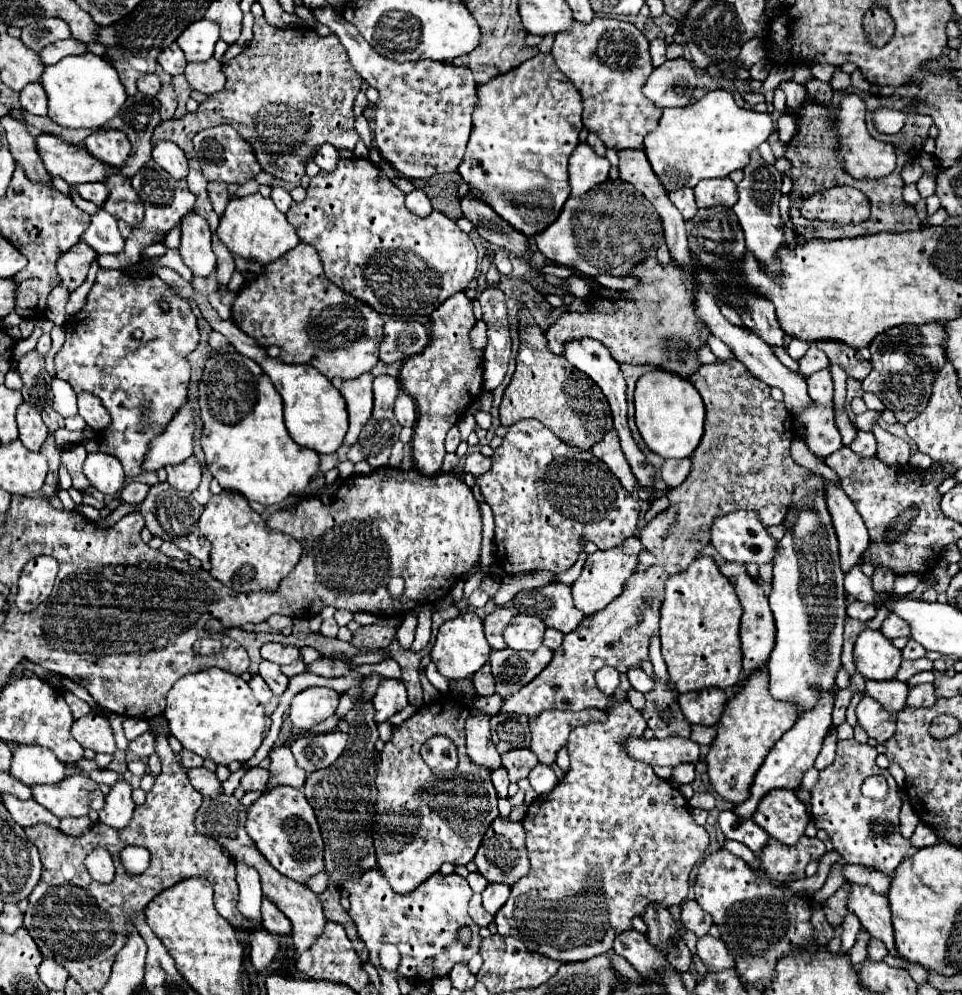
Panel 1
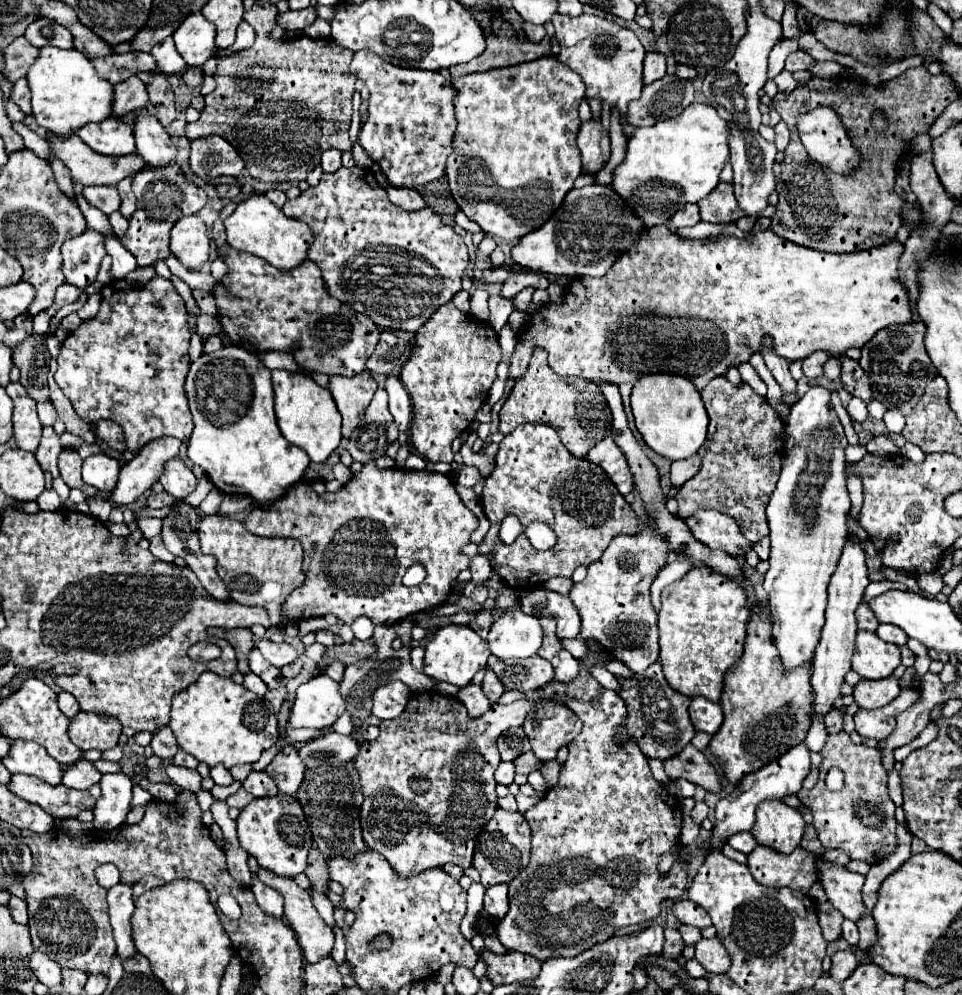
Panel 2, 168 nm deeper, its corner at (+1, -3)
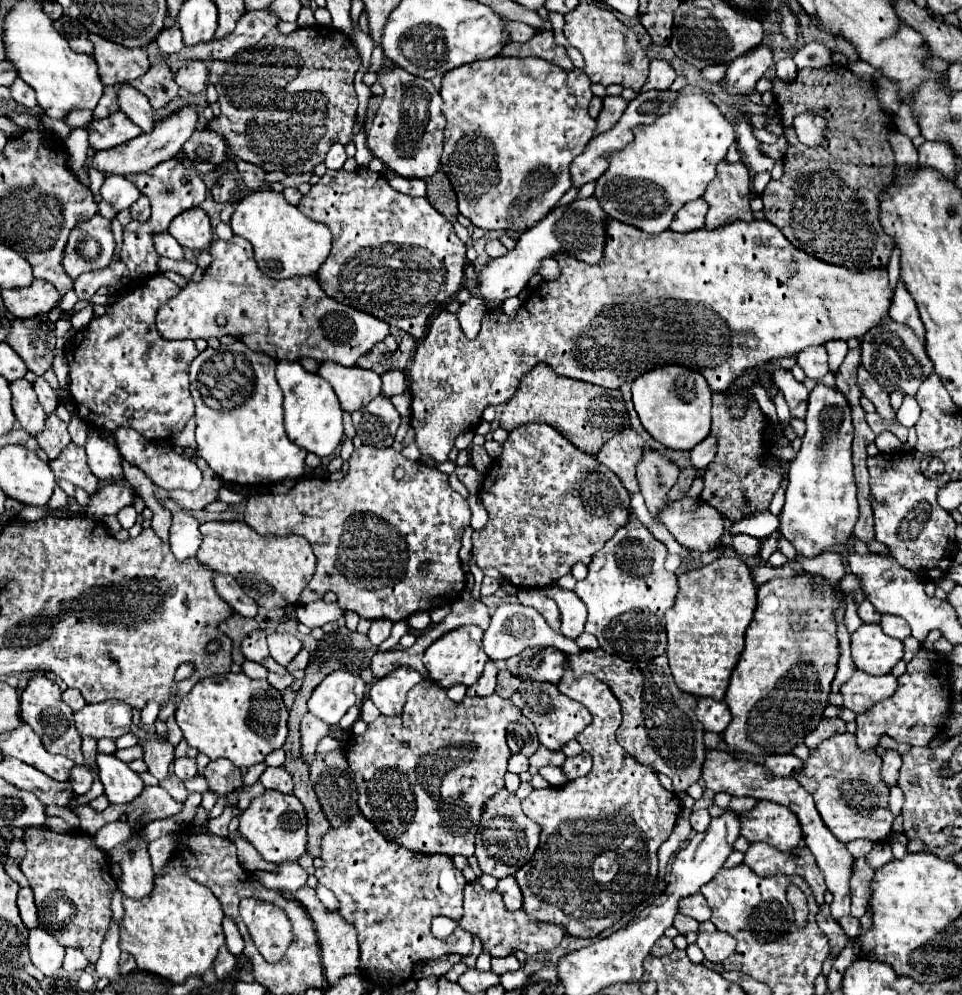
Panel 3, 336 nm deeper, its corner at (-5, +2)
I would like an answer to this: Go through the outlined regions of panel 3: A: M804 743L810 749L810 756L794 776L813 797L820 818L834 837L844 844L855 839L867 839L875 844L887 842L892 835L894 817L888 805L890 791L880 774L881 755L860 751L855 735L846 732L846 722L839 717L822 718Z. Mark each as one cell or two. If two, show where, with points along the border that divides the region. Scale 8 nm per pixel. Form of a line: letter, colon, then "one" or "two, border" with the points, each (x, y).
A: two, border (845, 732), (824, 738), (810, 750)

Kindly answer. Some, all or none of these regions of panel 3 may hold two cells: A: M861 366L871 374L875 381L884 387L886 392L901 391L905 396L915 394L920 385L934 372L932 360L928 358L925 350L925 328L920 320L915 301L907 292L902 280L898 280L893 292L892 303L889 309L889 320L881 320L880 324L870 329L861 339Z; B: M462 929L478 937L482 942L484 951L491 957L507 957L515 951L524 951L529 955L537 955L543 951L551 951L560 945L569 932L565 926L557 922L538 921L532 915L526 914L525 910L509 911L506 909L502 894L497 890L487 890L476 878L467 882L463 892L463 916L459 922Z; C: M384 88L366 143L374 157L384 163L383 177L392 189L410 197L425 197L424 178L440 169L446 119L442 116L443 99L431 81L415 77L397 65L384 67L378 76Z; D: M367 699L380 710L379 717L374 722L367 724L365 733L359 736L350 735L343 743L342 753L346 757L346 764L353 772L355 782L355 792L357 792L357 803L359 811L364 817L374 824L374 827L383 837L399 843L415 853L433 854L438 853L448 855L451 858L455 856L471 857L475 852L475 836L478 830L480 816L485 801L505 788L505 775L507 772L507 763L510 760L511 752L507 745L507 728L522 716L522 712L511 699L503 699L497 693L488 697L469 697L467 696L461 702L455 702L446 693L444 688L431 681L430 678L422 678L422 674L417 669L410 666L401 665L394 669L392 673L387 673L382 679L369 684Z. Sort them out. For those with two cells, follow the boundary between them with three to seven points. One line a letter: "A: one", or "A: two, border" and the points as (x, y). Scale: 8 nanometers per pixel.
A: two, border (889, 320), (905, 324), (924, 344)
B: one
C: two, border (386, 169), (390, 169), (403, 176), (418, 177), (423, 180)
D: two, border (423, 678), (406, 694), (402, 711), (398, 715), (381, 715)

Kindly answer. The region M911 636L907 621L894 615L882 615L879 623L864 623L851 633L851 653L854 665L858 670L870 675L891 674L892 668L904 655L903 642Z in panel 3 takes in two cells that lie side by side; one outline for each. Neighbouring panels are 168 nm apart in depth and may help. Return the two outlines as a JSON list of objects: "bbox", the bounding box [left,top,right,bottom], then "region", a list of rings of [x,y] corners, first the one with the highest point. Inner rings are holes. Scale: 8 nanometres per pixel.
[{"bbox":[879,615,911,641],"region":[[[882,615],[881,621],[879,621],[883,633],[886,635],[898,639],[899,641],[906,640],[911,636],[910,627],[907,625],[907,621],[894,615]]]},{"bbox":[851,623,904,676],"region":[[[864,623],[851,633],[851,653],[854,665],[858,670],[870,675],[880,676],[891,674],[892,668],[904,655],[903,641],[899,641],[882,632],[879,623]]]}]

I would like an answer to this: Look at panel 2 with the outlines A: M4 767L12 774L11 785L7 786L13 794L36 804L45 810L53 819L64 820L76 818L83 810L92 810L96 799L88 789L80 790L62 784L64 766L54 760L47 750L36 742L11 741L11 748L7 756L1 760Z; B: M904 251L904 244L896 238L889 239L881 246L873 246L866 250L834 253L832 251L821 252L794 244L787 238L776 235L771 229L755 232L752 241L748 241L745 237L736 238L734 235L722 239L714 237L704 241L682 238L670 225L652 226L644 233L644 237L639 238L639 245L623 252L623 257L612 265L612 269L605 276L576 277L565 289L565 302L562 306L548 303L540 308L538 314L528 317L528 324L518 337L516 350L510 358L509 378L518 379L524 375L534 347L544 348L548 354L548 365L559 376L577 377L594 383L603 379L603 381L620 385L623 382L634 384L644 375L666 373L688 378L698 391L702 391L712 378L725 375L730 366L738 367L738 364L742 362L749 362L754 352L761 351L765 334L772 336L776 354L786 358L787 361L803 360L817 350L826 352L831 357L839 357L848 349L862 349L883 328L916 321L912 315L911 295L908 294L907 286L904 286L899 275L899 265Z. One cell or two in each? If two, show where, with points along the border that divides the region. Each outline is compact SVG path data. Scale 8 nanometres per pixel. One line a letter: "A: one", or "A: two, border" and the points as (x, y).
A: two, border (12, 774), (22, 773), (39, 777), (48, 783), (60, 783)
B: one

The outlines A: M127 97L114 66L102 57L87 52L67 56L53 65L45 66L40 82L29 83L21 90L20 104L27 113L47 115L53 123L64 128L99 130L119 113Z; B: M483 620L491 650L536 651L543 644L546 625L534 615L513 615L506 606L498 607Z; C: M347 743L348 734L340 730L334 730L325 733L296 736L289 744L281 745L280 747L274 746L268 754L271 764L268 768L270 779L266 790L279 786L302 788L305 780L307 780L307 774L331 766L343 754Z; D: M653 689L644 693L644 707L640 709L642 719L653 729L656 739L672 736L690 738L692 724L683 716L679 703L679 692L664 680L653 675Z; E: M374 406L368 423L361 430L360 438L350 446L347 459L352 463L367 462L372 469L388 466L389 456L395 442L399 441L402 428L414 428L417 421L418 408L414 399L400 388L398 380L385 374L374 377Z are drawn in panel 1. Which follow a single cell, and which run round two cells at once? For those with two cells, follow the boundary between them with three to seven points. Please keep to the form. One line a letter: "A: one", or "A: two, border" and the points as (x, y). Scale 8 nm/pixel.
A: two, border (40, 81), (46, 96), (47, 114)
B: two, border (513, 615), (502, 631), (506, 647)
C: two, border (289, 744), (294, 760), (307, 773)
D: one
E: two, border (399, 387), (393, 403), (393, 413), (402, 427)

